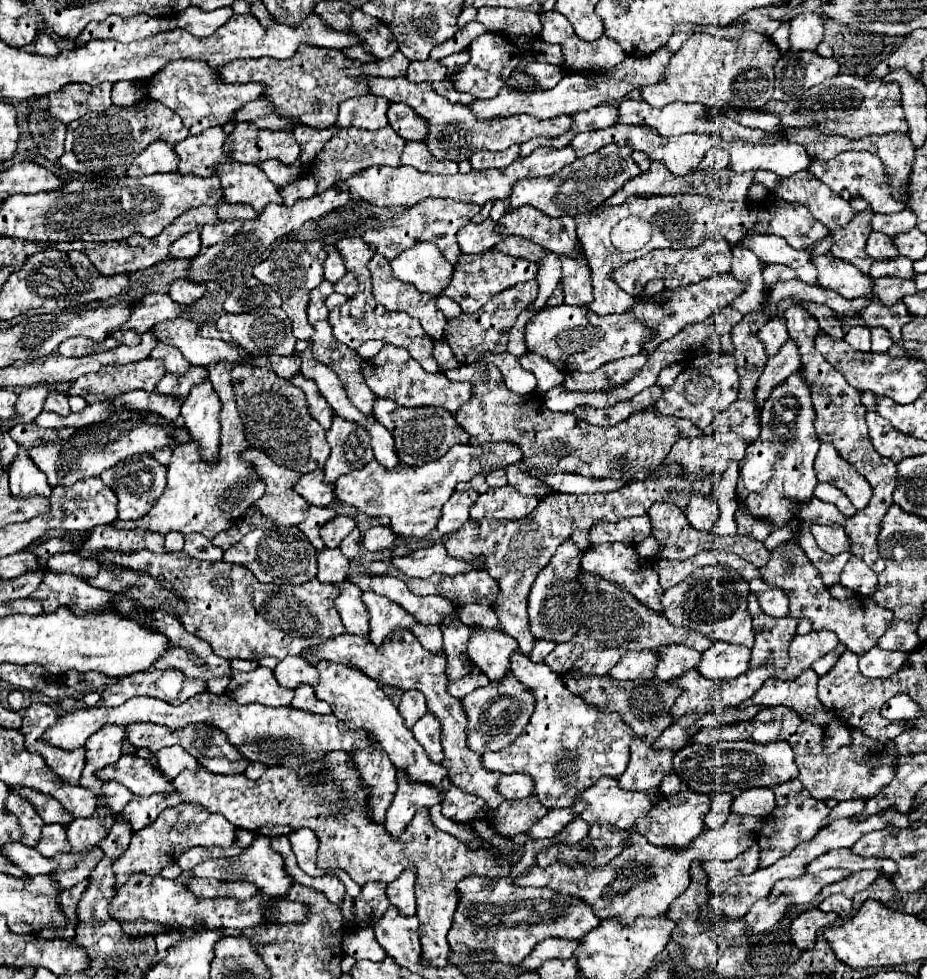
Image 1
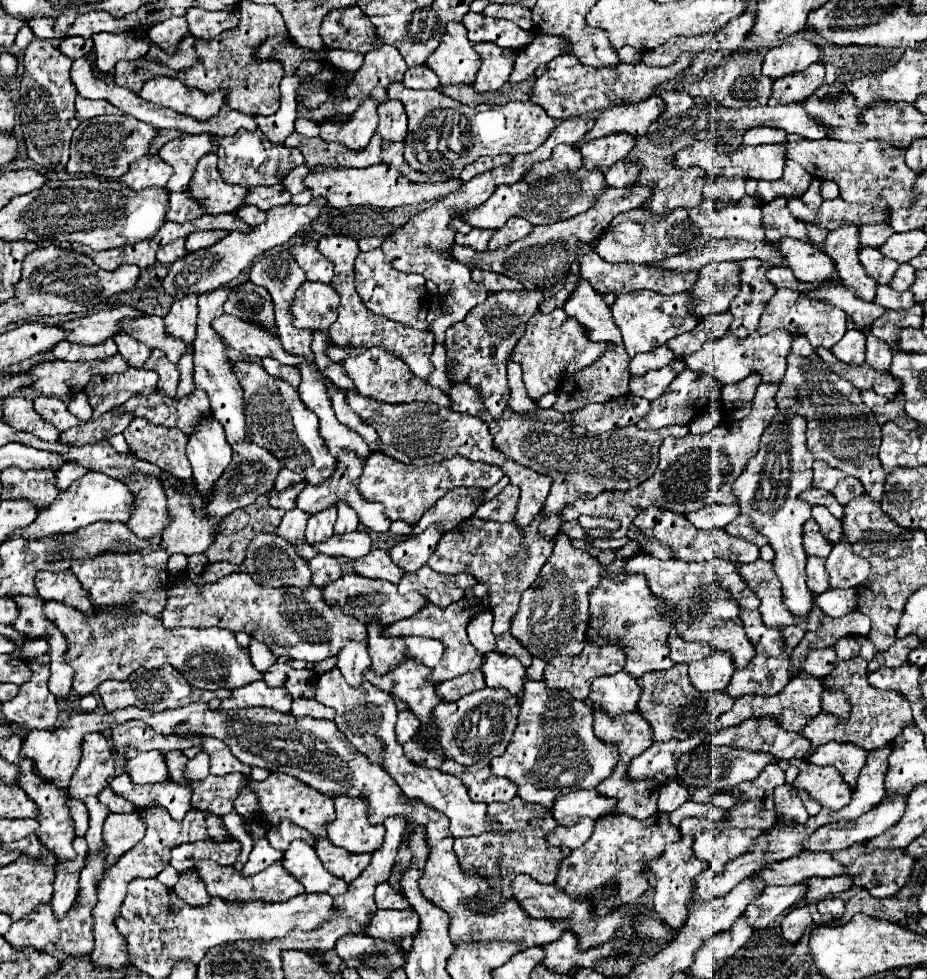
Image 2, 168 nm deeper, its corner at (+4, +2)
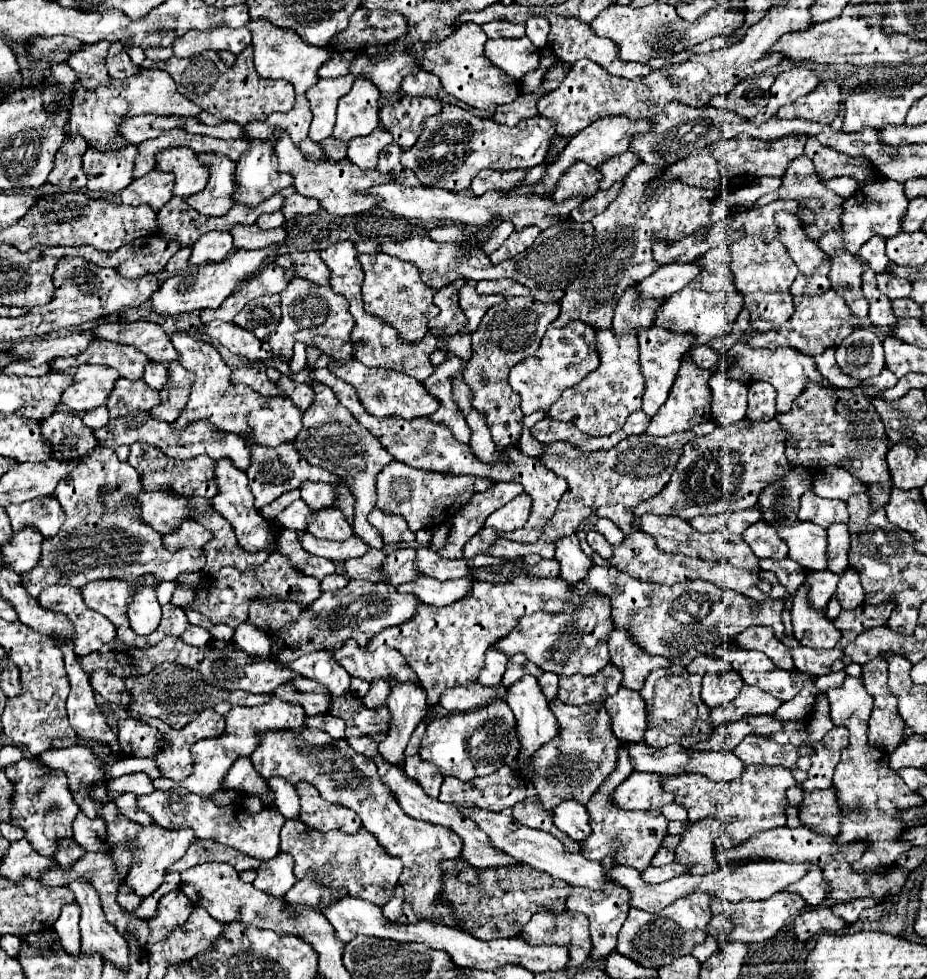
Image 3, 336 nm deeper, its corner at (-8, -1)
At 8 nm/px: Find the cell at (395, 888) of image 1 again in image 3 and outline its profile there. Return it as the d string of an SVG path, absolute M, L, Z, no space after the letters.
M393 895L391 901L383 907L383 915L389 921L397 921L397 917L401 915L401 903L403 903L403 895Z

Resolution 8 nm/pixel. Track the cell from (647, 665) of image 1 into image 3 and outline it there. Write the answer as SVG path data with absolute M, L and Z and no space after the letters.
M621 687L617 695L605 701L605 709L611 717L611 731L619 741L643 743L647 729L645 701L637 691Z

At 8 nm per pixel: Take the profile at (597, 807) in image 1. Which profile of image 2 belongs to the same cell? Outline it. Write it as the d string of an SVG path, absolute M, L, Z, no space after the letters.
M577 790L557 796L551 814L561 824L569 824L579 816L597 820L601 816L613 814L613 804L617 804L617 800L609 800L607 796L601 796L597 790Z

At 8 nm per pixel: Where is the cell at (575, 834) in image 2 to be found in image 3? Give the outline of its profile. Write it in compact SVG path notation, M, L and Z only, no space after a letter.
M619 747L619 763L617 769L613 771L613 775L603 783L603 787L599 789L599 793L585 805L589 811L589 823L593 827L591 835L581 843L581 855L585 855L587 859L593 861L601 861L607 855L613 855L617 863L621 865L629 865L635 867L637 871L643 871L651 865L651 859L655 855L655 851L661 847L661 839L667 833L667 819L663 815L659 815L657 811L623 811L619 807L615 807L609 801L609 795L631 775L633 765L631 759L625 751L625 747Z

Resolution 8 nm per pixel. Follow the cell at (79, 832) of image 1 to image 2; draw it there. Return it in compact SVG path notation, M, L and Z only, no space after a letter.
M75 838L73 848L77 852L77 860L69 860L69 864L55 864L57 878L51 906L57 918L61 918L73 906L79 892L79 872L85 866L87 858L87 842L83 838Z

